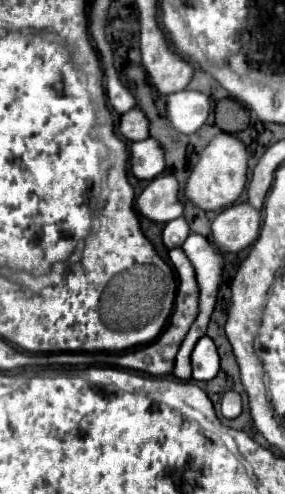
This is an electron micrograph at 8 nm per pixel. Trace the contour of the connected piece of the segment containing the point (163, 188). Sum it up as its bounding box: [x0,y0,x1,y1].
[134,174,182,224]

